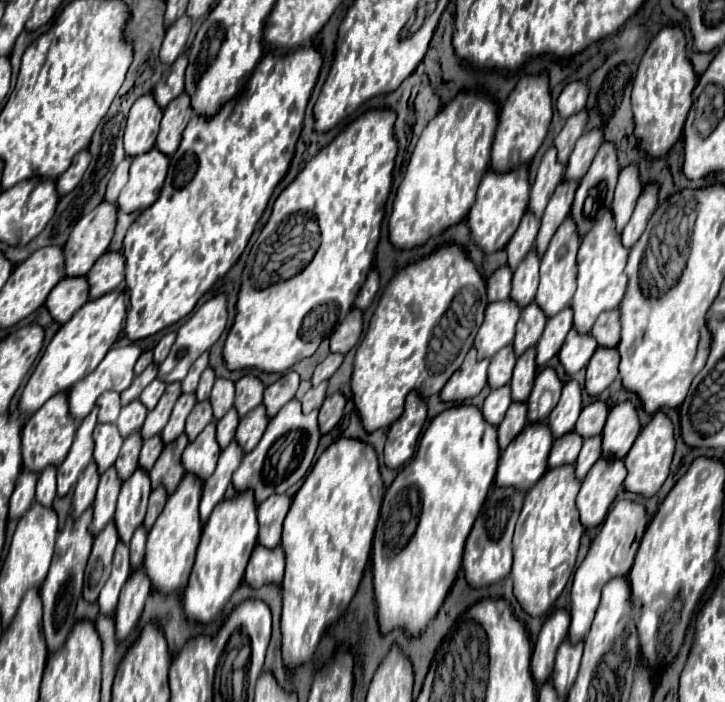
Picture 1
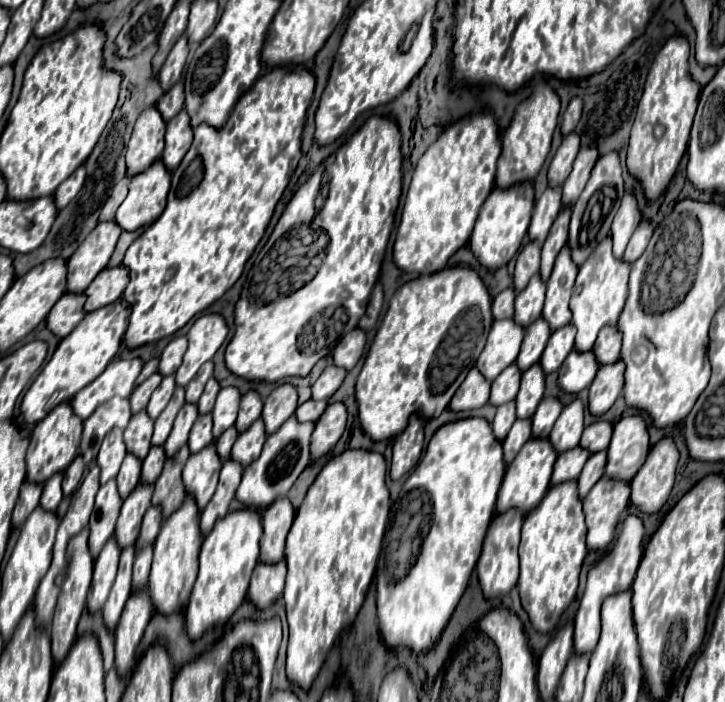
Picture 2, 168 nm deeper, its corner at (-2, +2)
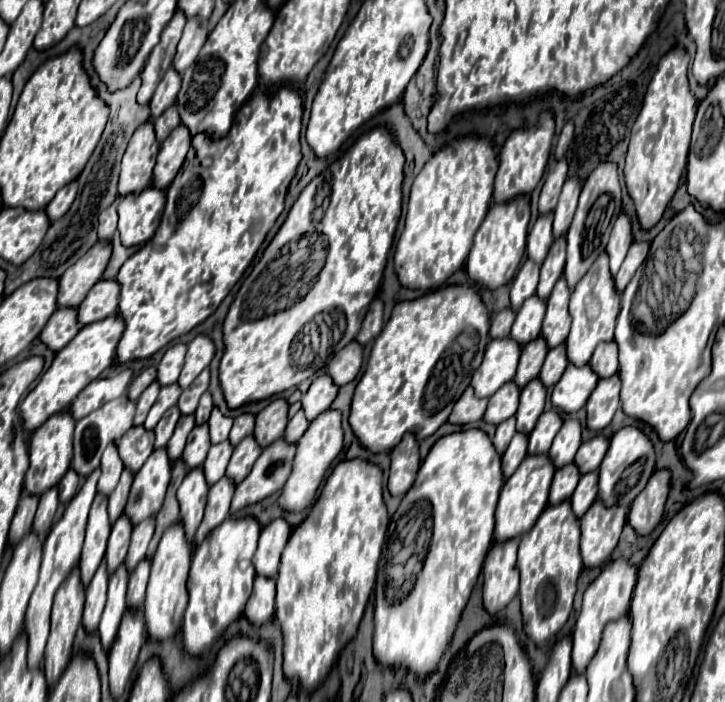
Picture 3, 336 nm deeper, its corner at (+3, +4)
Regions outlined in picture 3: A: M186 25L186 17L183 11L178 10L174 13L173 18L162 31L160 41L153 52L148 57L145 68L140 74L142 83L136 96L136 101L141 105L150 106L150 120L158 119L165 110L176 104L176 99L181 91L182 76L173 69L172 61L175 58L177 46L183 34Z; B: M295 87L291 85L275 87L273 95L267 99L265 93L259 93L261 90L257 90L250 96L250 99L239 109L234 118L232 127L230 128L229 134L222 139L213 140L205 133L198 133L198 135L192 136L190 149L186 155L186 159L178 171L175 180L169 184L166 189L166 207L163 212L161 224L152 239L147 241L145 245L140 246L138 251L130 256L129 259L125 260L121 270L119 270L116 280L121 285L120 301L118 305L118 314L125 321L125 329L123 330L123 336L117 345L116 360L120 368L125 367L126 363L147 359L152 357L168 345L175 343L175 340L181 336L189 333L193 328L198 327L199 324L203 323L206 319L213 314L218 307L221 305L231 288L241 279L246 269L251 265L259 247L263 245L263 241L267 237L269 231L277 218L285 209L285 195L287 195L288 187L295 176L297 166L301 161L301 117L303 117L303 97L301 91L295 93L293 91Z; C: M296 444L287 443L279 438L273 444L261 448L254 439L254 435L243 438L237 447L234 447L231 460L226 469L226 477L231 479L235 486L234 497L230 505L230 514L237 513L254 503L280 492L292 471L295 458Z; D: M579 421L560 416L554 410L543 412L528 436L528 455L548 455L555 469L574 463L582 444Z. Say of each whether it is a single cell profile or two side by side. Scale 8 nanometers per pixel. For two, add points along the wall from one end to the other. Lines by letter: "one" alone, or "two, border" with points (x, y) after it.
A: two, border (171, 65), (165, 71), (150, 101), (146, 104)
B: one
C: two, border (263, 448), (248, 473), (236, 486)
D: two, border (564, 417), (549, 447), (548, 454)

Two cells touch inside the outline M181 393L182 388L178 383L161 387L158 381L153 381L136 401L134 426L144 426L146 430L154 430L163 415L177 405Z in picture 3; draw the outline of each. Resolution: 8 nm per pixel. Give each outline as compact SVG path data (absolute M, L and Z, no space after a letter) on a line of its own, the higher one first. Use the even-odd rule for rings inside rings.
M153 381L153 383L149 384L149 387L145 388L141 396L139 396L138 401L136 401L137 407L134 426L144 426L149 410L151 410L151 407L153 407L155 401L158 399L160 389L161 385L159 385L159 382Z
M178 383L161 387L157 401L155 401L151 410L149 410L149 414L147 414L144 429L154 430L163 415L165 415L171 407L177 405L181 393L182 388L178 385Z

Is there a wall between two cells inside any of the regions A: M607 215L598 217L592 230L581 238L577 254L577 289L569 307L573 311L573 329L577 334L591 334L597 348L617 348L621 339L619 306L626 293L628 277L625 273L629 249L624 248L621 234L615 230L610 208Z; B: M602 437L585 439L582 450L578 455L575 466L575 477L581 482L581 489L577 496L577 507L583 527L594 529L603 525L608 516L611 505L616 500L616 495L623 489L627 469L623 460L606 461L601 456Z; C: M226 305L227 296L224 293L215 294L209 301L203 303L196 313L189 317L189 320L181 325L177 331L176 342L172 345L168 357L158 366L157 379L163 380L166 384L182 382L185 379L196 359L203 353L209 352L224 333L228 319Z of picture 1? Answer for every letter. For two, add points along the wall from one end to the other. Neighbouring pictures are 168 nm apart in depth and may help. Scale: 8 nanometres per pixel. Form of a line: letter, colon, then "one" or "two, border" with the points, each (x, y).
A: two, border (618, 309), (605, 310), (601, 313), (591, 326), (591, 333)
B: two, border (600, 455), (591, 469), (582, 482)
C: one

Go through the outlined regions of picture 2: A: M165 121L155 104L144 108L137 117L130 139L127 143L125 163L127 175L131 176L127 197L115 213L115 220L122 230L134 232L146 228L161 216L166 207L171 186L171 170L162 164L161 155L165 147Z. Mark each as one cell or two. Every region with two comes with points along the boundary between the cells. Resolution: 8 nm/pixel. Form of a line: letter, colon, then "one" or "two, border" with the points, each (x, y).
A: two, border (160, 159), (154, 160), (146, 168), (131, 176)

